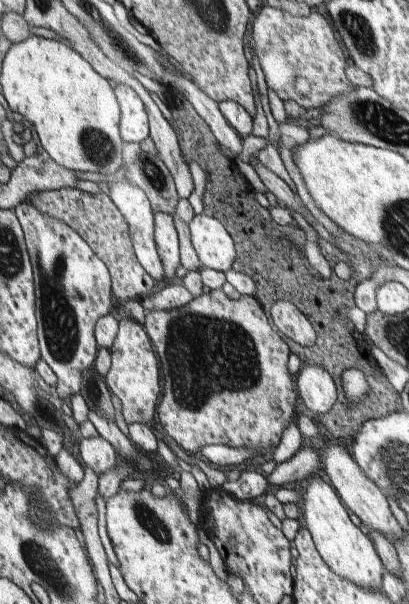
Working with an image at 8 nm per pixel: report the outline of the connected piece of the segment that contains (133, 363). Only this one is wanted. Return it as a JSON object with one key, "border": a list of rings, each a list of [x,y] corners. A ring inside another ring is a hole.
{"border":[[[122,317],[119,329],[111,346],[111,367],[104,377],[107,387],[121,402],[125,424],[144,423],[154,426],[156,404],[160,396],[160,370],[155,348],[143,325]]]}

